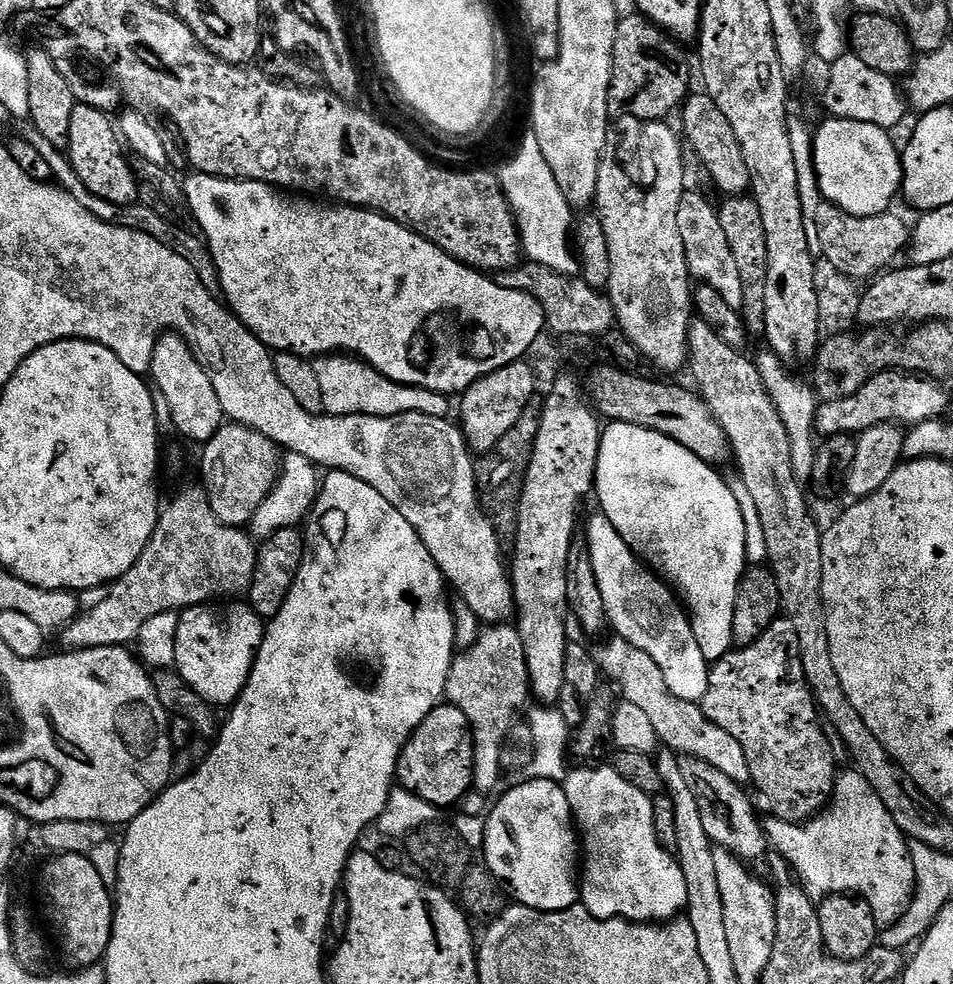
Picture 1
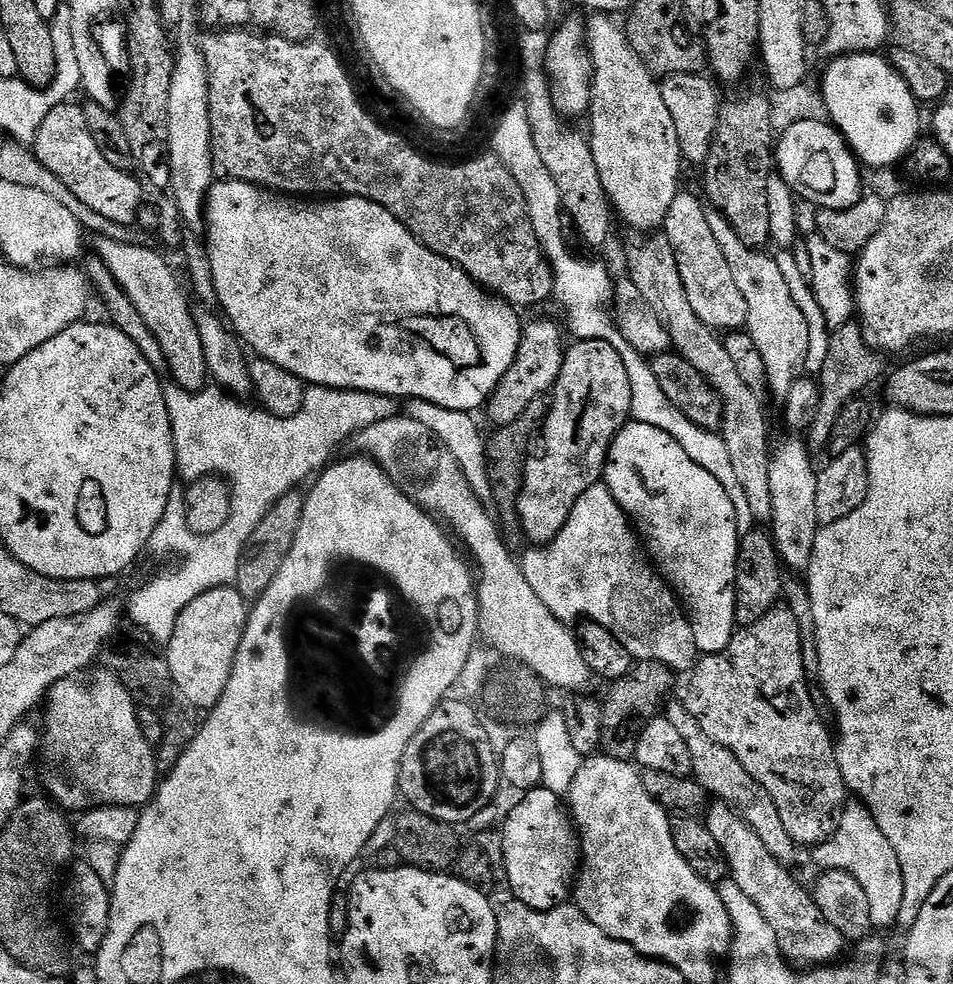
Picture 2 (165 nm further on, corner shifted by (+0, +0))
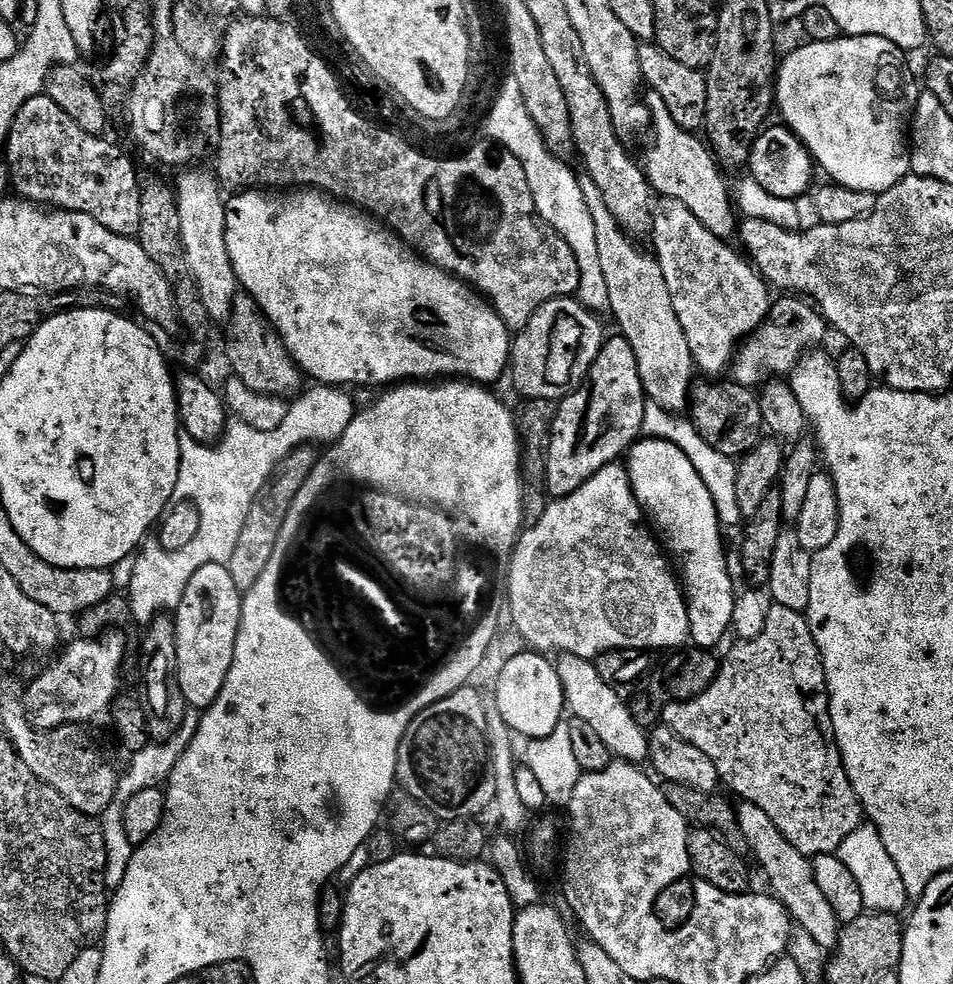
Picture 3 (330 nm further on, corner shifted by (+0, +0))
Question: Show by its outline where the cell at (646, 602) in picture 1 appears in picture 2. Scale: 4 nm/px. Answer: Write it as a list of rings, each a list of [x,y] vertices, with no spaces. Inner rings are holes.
[[[601,482],[590,486],[590,490],[578,498],[566,526],[562,526],[562,534],[558,534],[552,543],[532,546],[527,550],[529,552],[522,556],[524,577],[526,582],[530,582],[534,594],[546,602],[546,610],[550,610],[550,614],[565,622],[592,620],[595,624],[606,626],[606,630],[616,635],[618,642],[622,642],[637,661],[657,660],[676,674],[687,673],[696,667],[698,653],[688,613],[664,577],[650,563],[633,525],[622,506],[618,506],[614,494],[610,494],[607,484]]]

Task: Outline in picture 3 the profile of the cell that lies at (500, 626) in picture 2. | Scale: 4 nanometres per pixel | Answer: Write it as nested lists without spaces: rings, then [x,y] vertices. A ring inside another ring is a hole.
[[[561,655],[555,661],[558,674],[562,678],[566,708],[577,720],[587,722],[606,742],[613,757],[629,761],[637,766],[649,759],[650,736],[645,725],[639,724],[634,718],[629,701],[623,700],[621,693],[602,682],[602,674],[598,674],[595,663],[577,656]],[[644,760],[644,761],[643,761]]]

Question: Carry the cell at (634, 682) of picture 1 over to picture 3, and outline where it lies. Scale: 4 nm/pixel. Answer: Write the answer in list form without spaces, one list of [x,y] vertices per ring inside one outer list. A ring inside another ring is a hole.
[[[740,802],[736,804],[736,813],[747,851],[752,851],[757,862],[764,867],[764,872],[772,883],[771,891],[777,900],[784,903],[785,910],[798,925],[799,931],[801,928],[818,947],[835,949],[840,942],[842,925],[834,914],[834,906],[830,906],[830,898],[826,898],[826,894],[822,894],[822,889],[818,887],[812,860],[794,850],[794,846],[790,846],[782,830],[778,830],[778,826],[770,822],[766,810],[747,802]]]

